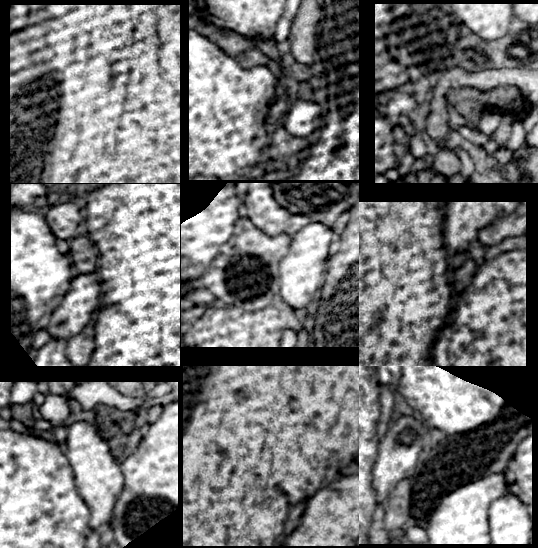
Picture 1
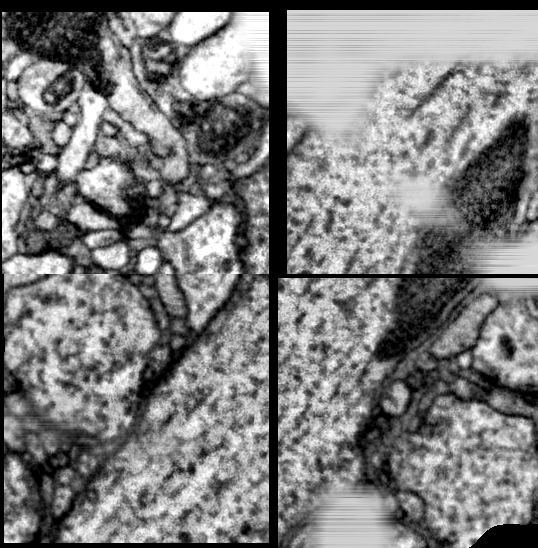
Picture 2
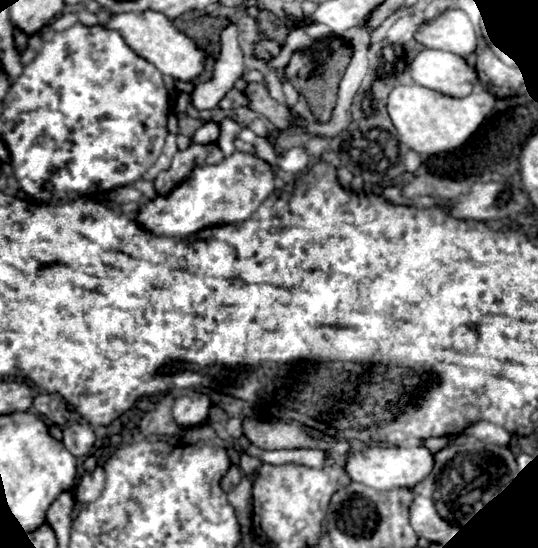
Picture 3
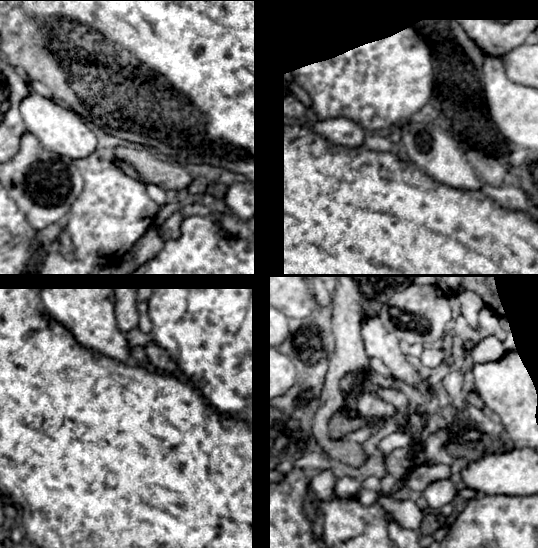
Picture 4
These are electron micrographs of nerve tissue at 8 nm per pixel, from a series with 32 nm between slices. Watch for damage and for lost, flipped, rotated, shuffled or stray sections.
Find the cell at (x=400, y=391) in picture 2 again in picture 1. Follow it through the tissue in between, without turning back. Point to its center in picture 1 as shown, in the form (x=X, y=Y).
(x=303, y=118)

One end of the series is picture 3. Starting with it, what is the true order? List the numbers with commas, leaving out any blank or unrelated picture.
3, 1, 4, 2

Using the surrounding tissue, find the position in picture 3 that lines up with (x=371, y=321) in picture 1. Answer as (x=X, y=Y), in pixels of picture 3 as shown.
(x=47, y=270)

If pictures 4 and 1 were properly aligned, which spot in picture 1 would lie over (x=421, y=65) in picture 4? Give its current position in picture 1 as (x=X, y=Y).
(x=475, y=415)

